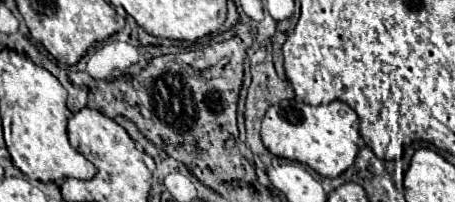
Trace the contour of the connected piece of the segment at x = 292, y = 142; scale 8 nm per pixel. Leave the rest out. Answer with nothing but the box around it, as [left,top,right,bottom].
[261,99,359,179]

